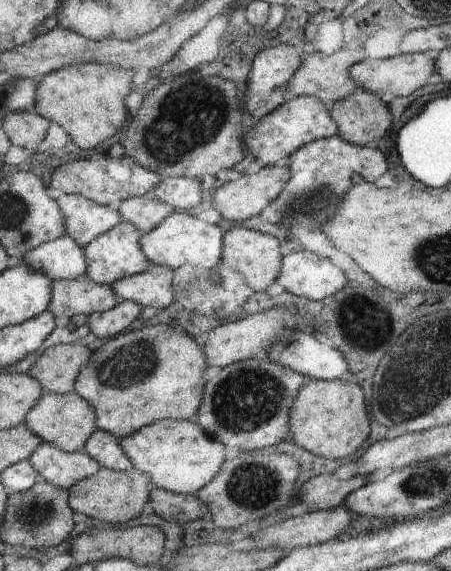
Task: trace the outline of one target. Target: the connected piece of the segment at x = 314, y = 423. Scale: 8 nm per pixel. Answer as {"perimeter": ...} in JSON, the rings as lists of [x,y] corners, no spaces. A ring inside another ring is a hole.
{"perimeter":[[[347,378],[337,381],[315,380],[301,389],[293,403],[290,439],[314,455],[331,460],[349,458],[361,447],[369,431],[369,421],[363,405],[363,393]]]}

